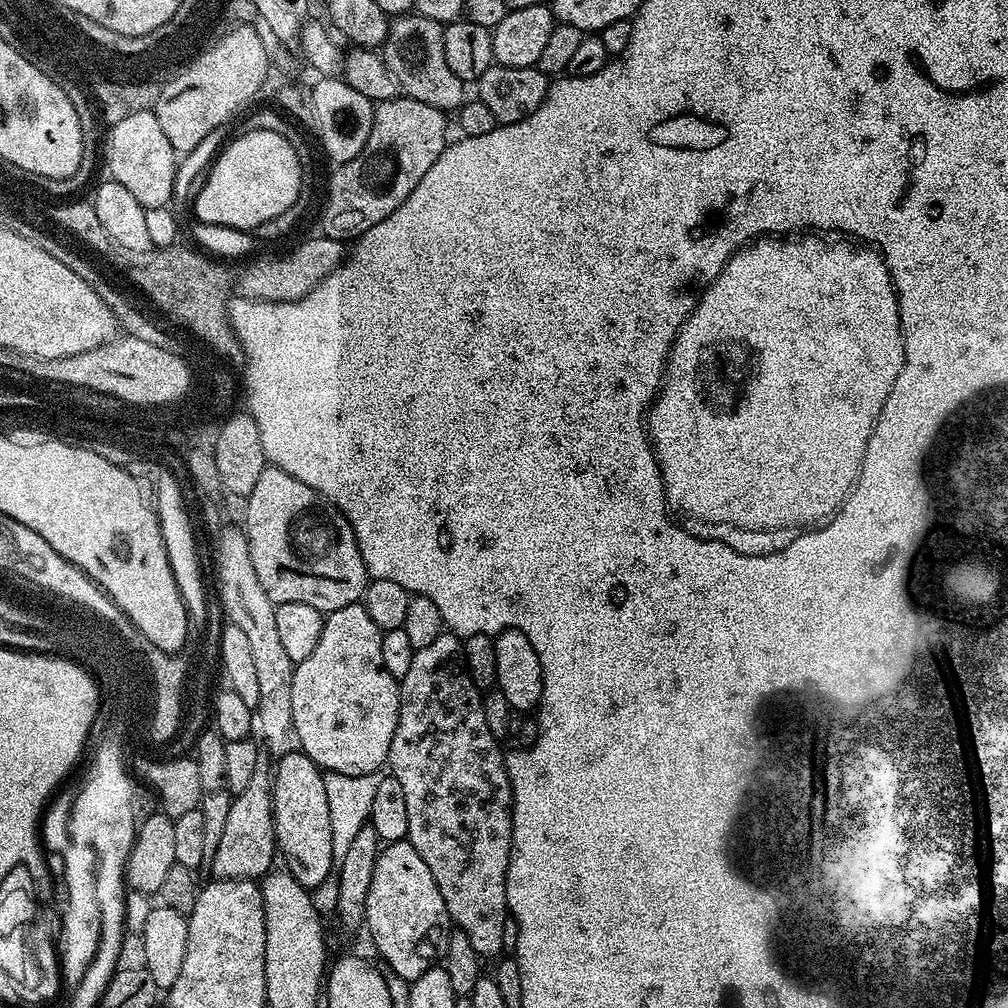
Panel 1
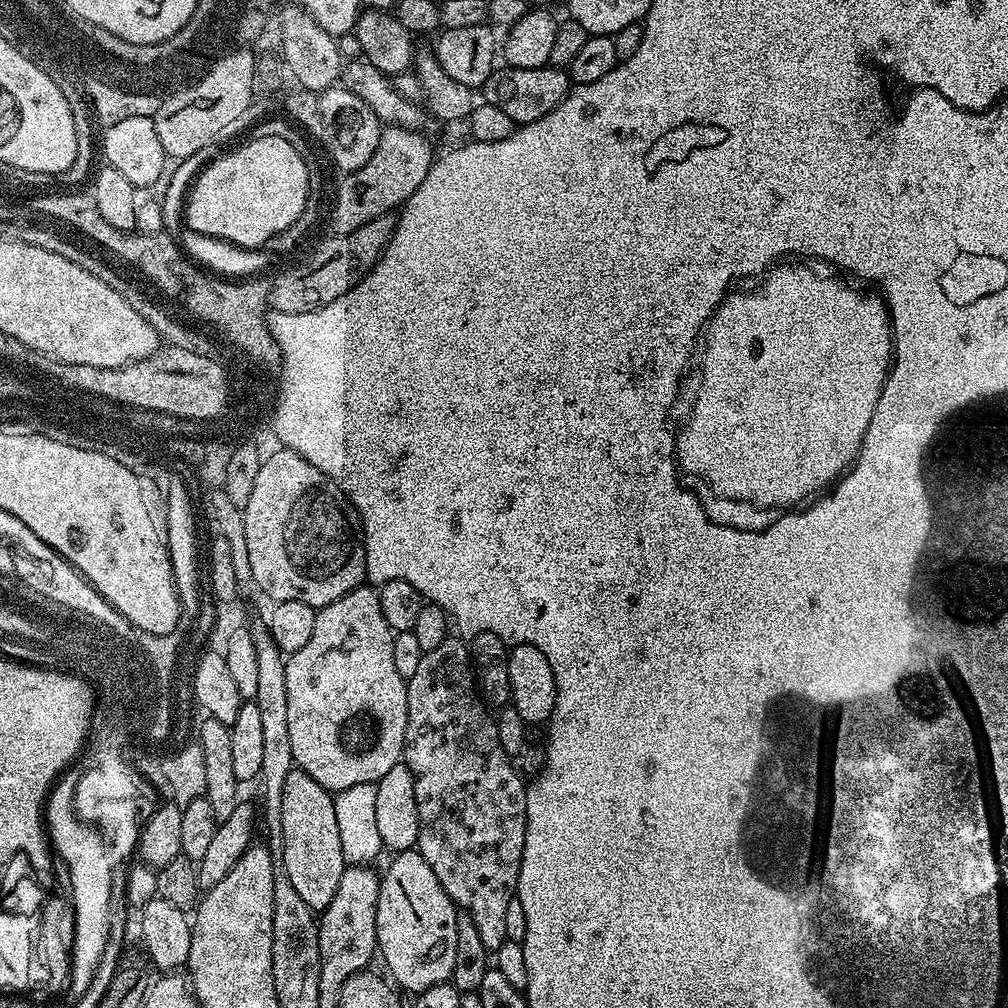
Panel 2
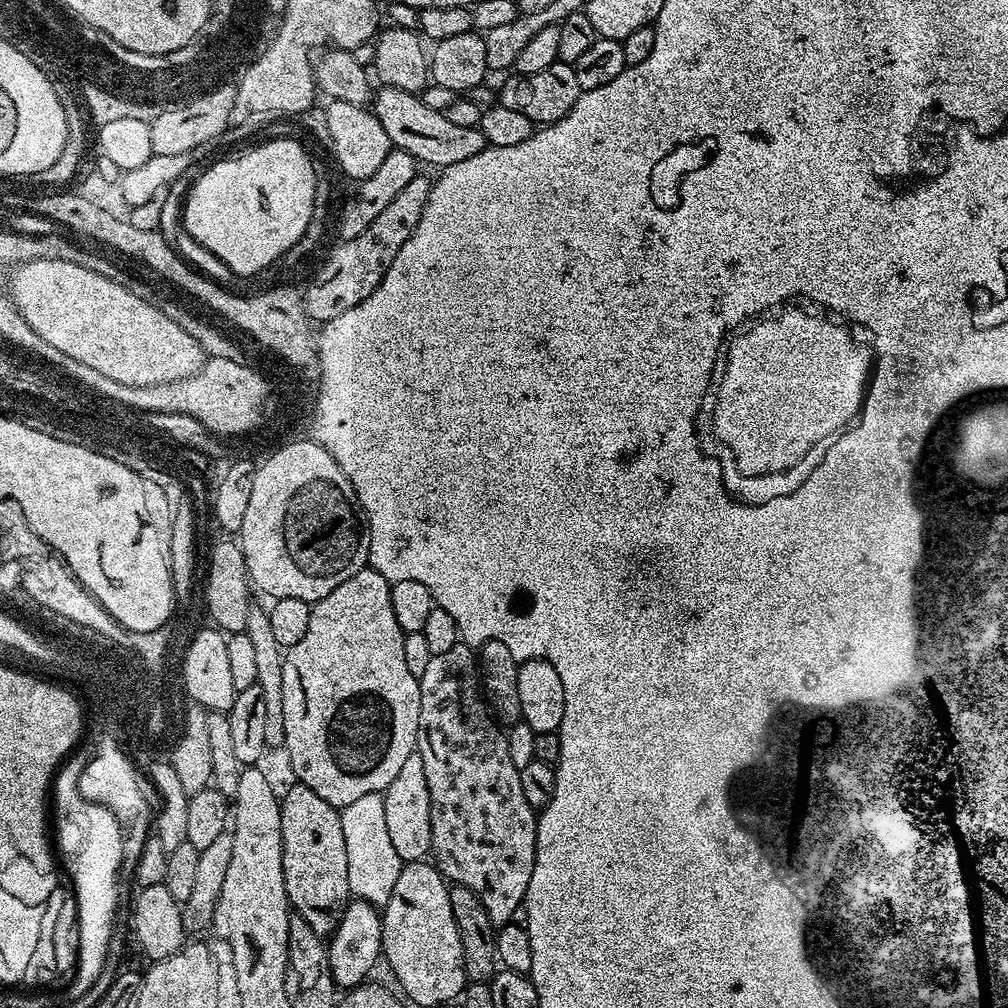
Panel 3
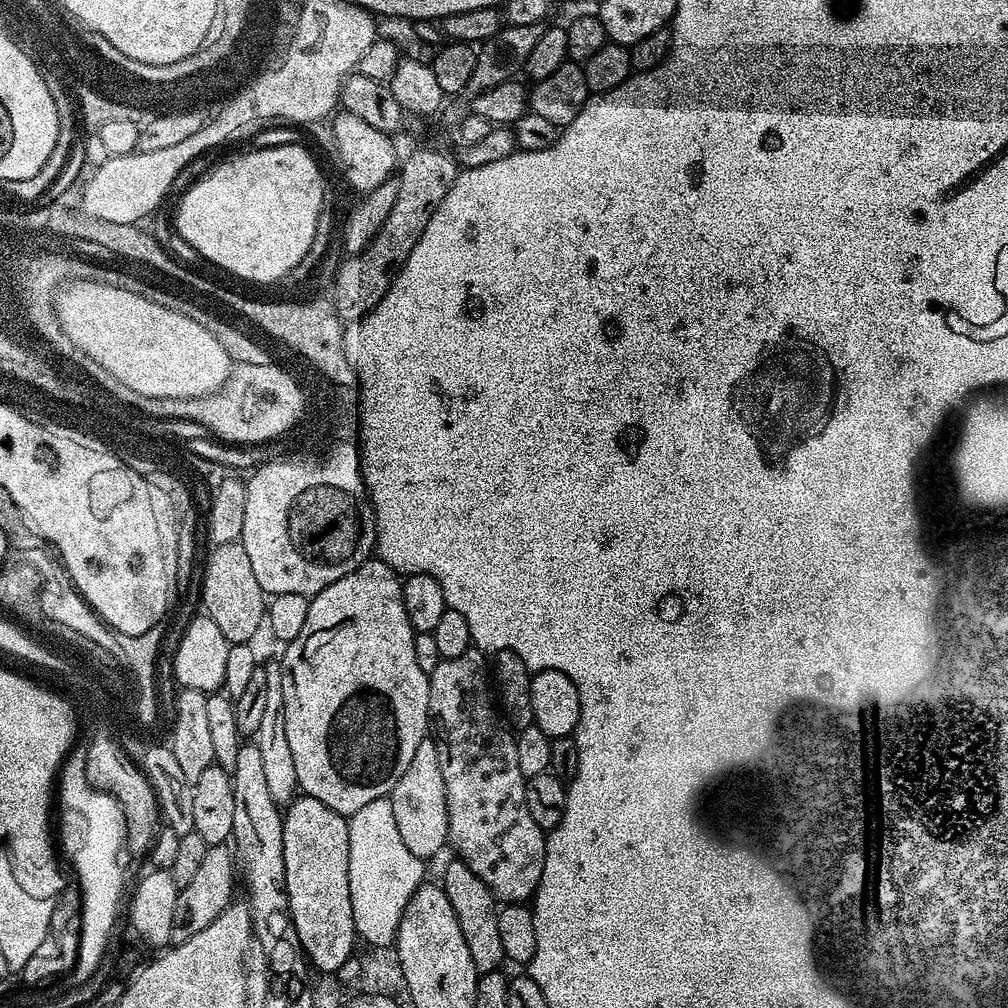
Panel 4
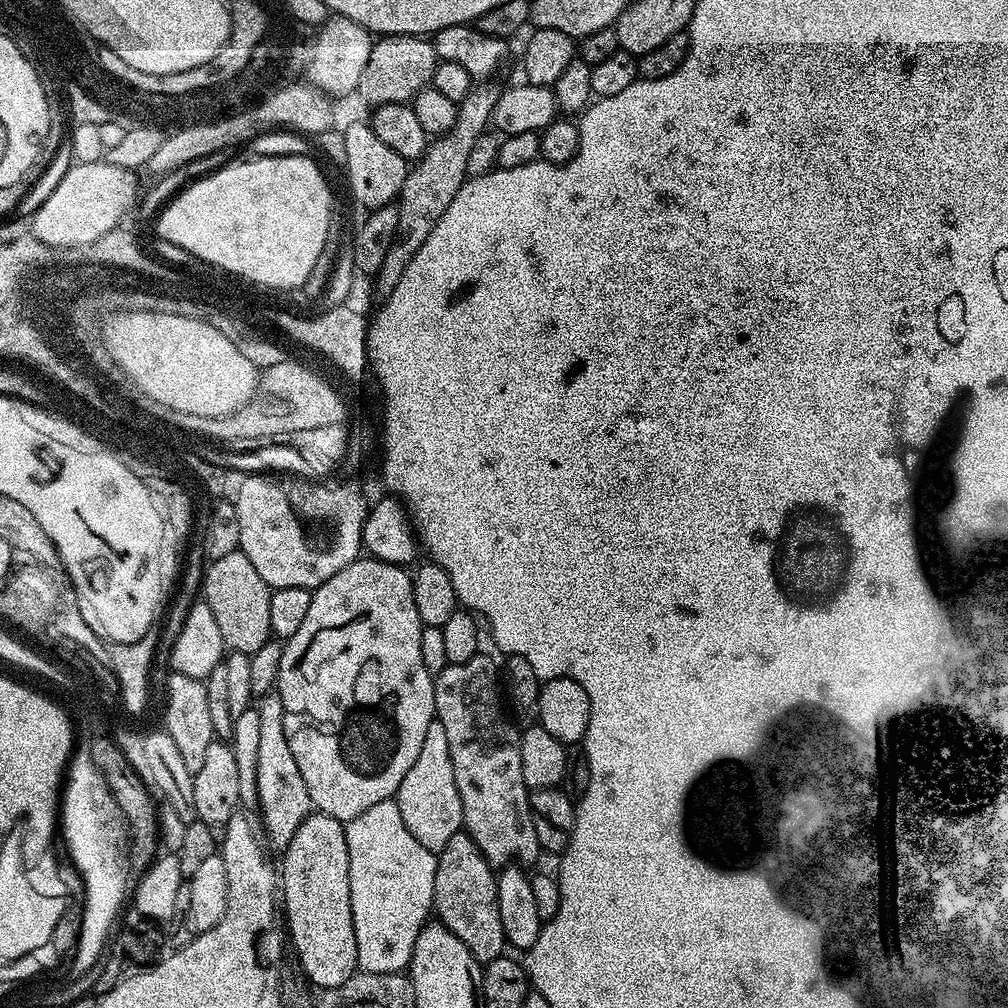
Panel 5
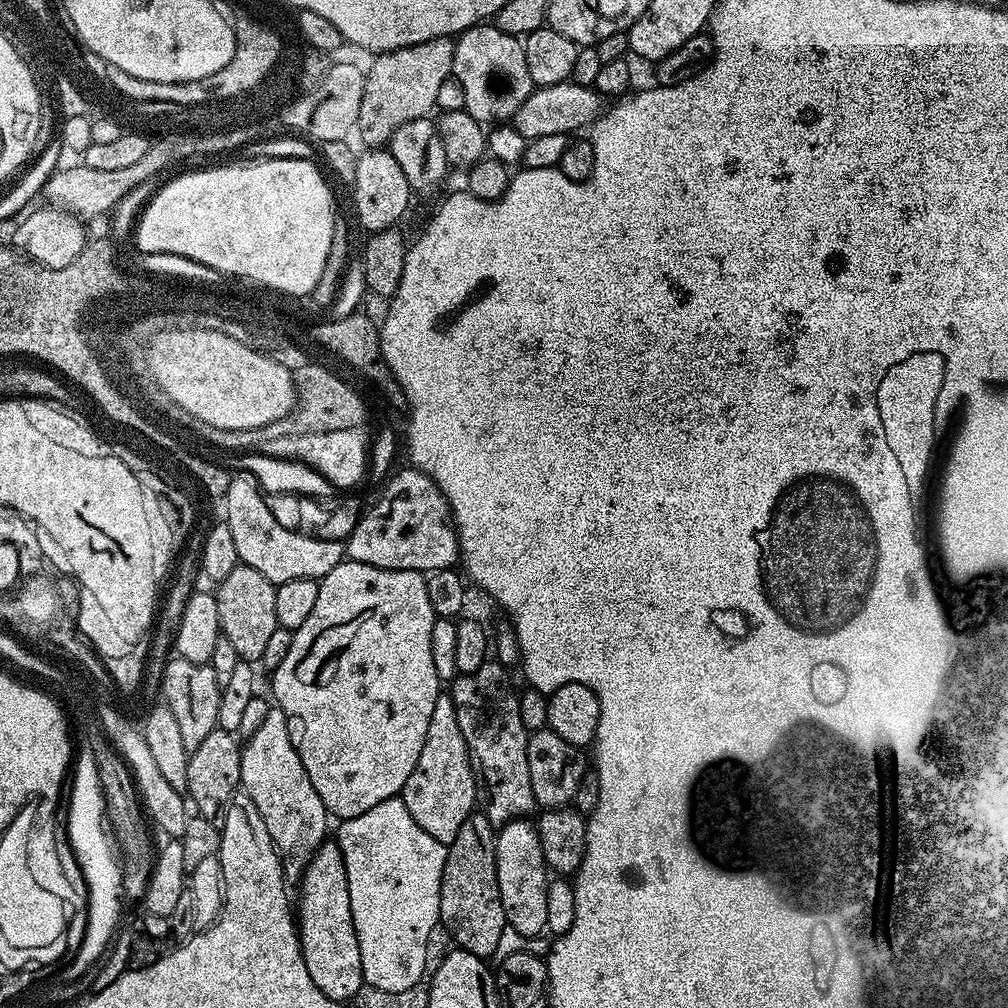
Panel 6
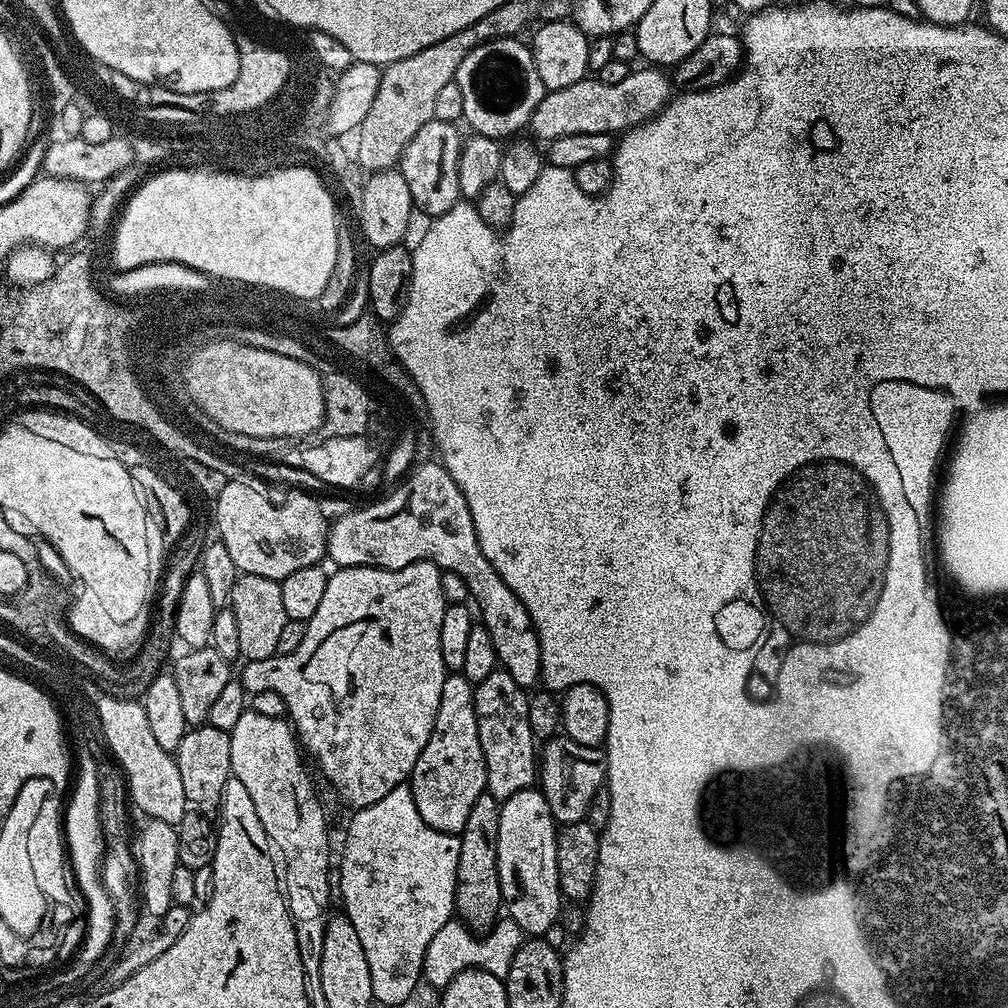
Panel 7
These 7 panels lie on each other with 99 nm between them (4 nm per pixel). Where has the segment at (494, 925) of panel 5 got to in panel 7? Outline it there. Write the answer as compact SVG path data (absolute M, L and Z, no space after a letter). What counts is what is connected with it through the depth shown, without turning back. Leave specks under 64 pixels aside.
M484 791L474 802L474 807L466 817L466 826L458 833L458 874L456 875L456 911L468 928L488 930L495 925L502 912L500 898L500 879L498 878L498 818L501 801Z

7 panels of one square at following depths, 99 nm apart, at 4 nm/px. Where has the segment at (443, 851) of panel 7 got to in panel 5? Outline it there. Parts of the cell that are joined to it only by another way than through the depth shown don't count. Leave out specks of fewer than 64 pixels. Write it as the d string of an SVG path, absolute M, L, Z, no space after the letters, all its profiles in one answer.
M395 799L383 800L358 818L344 824L346 846L350 854L350 906L354 918L354 938L358 942L357 969L370 974L403 973L412 963L414 942L433 915L434 870L437 853L426 850L402 822Z

